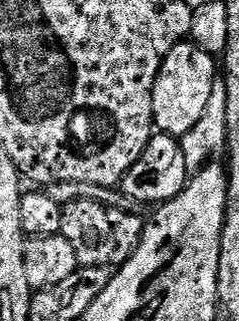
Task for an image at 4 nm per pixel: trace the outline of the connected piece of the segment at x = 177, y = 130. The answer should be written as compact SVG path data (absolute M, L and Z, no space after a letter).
M177 44L172 47L166 58L162 60L162 66L151 88L153 129L176 139L188 135L202 119L202 113L212 101L213 94L210 93L214 90L214 66L216 70L216 58L213 58L206 48L183 45Z

